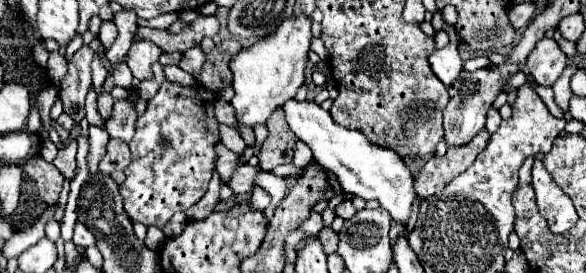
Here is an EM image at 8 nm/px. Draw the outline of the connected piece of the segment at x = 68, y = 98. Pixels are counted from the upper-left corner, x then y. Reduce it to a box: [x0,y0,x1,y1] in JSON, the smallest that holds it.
[57,45,95,121]

